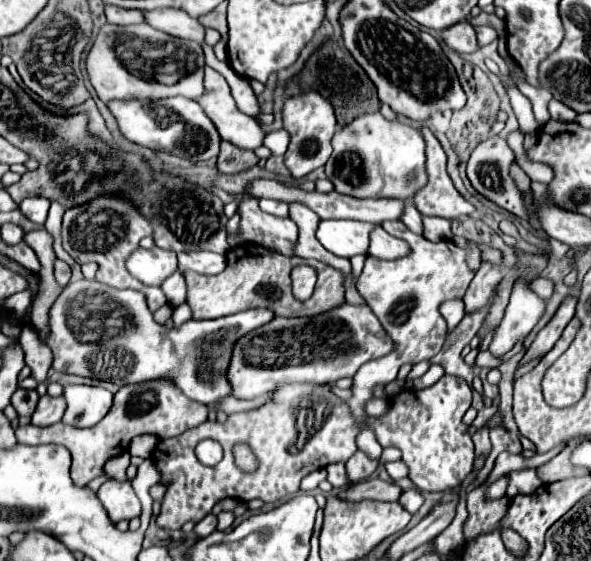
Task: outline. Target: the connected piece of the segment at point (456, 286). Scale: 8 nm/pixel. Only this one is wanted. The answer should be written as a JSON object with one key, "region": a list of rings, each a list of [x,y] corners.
{"region":[[[382,222],[382,228],[408,242],[410,252],[396,260],[378,260],[372,256],[366,256],[364,270],[356,282],[356,288],[364,302],[372,308],[384,330],[390,334],[394,342],[394,350],[388,356],[370,360],[360,366],[360,370],[354,374],[354,396],[348,400],[348,406],[356,420],[366,420],[364,404],[374,398],[372,388],[376,384],[388,384],[396,380],[396,374],[402,364],[410,362],[422,362],[434,358],[446,338],[448,338],[448,326],[446,320],[440,316],[440,304],[444,300],[462,298],[470,280],[474,278],[474,272],[466,266],[466,252],[458,248],[452,240],[440,240],[430,242],[424,236],[418,236],[410,232],[404,222]]]}

